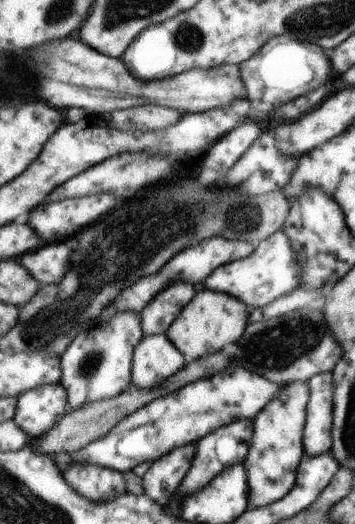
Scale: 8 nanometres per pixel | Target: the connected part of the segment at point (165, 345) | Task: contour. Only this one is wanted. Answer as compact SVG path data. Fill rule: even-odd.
M164 334L142 335L132 355L131 382L137 388L156 388L184 365L183 354Z

